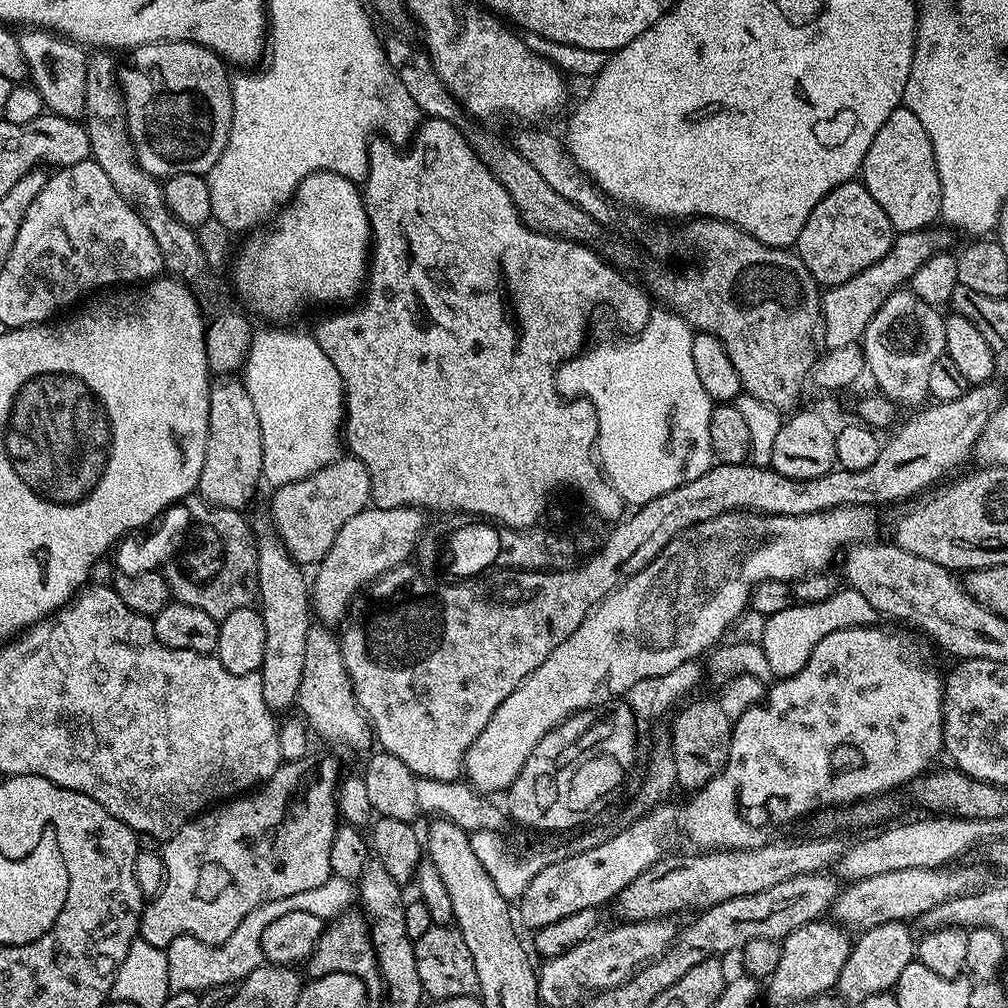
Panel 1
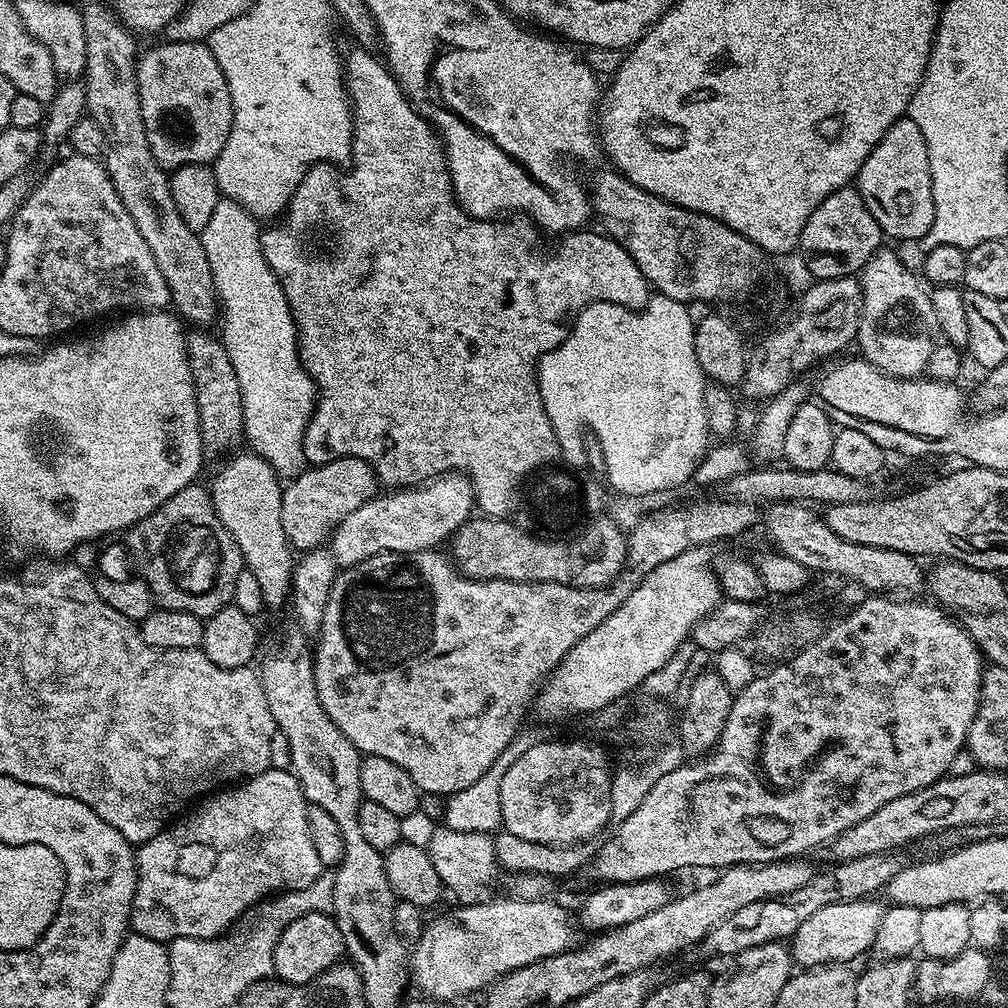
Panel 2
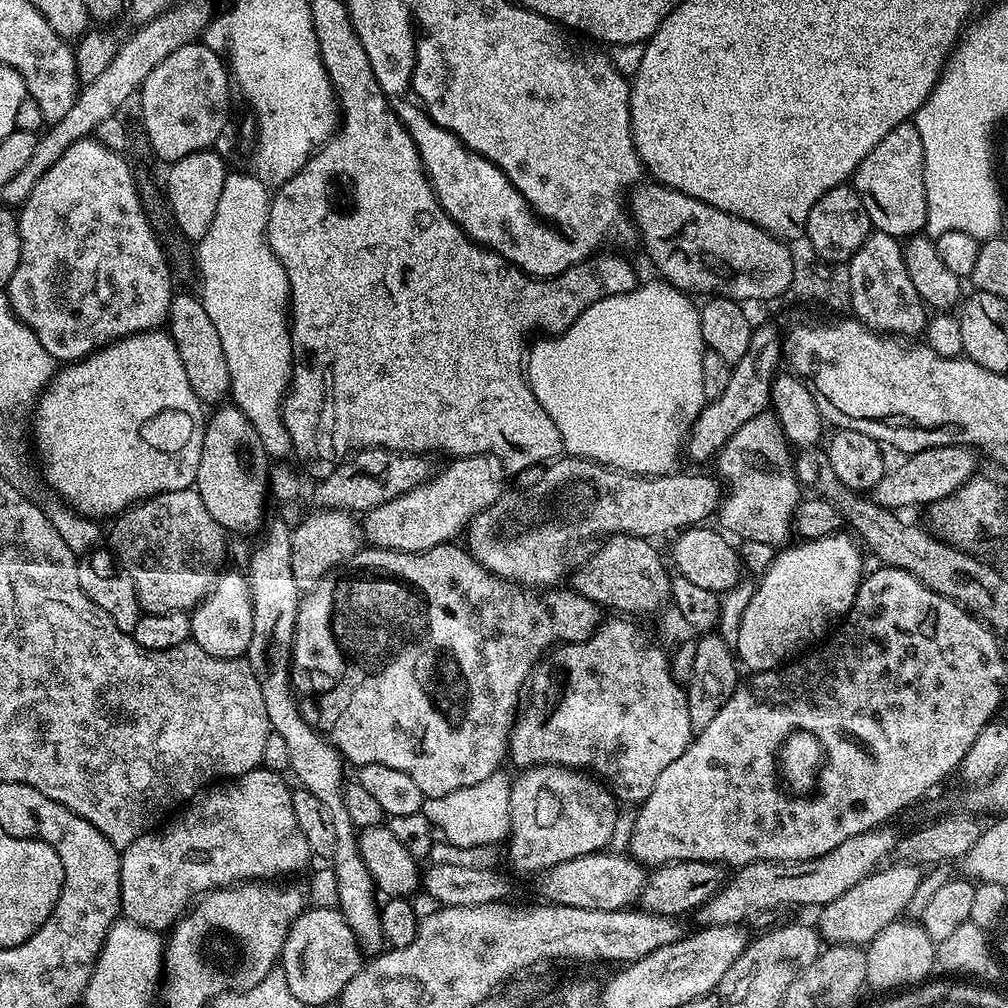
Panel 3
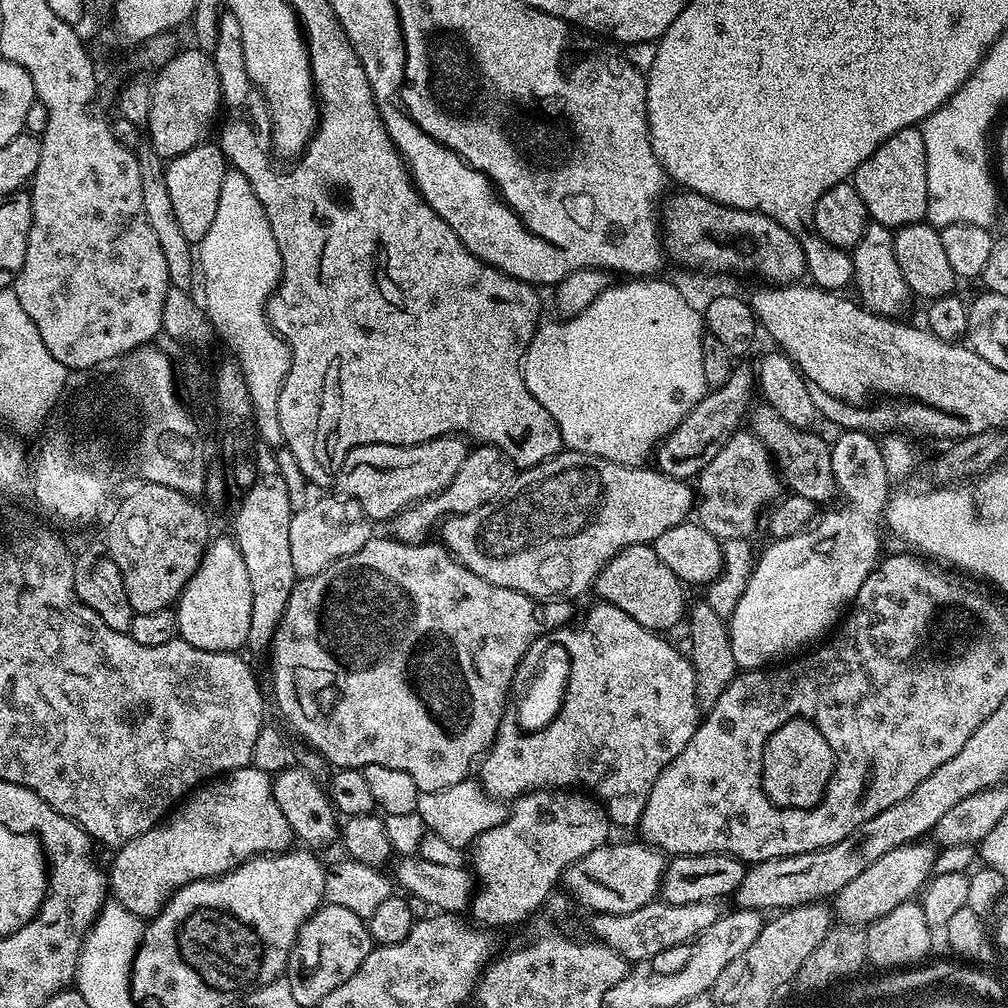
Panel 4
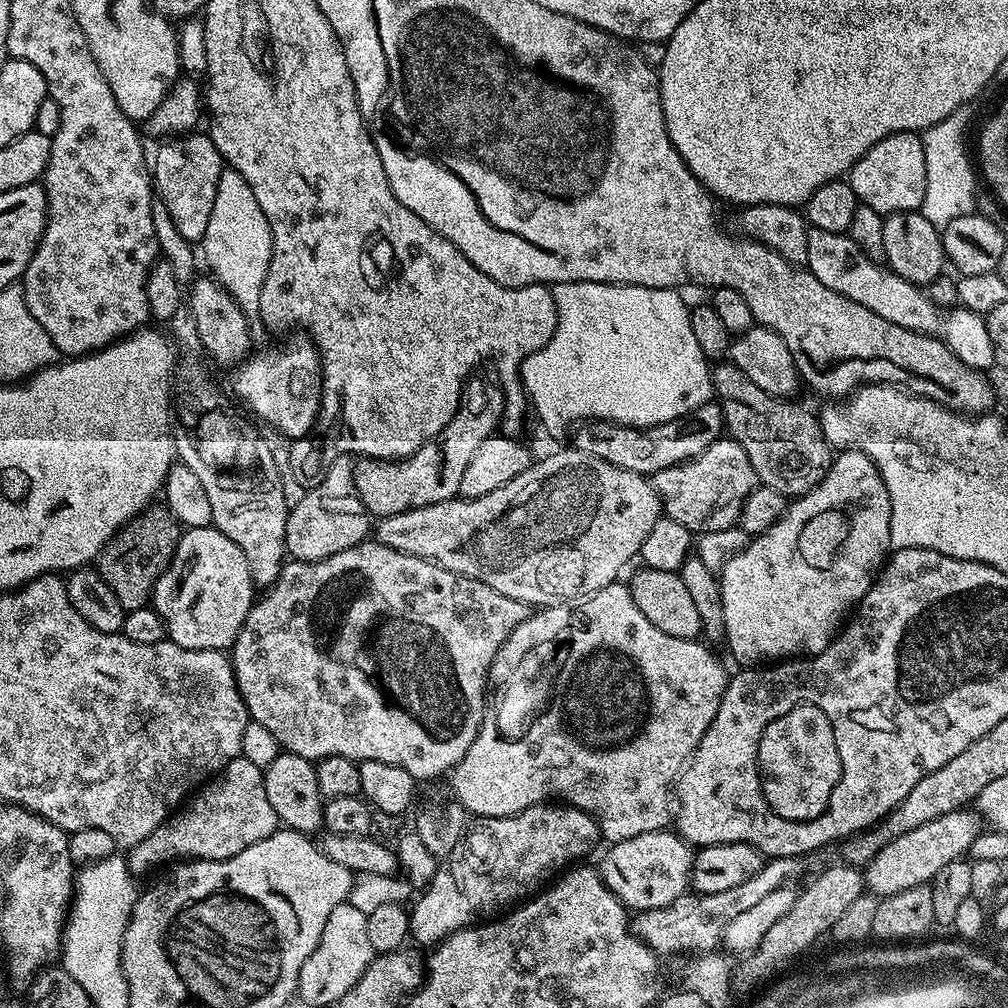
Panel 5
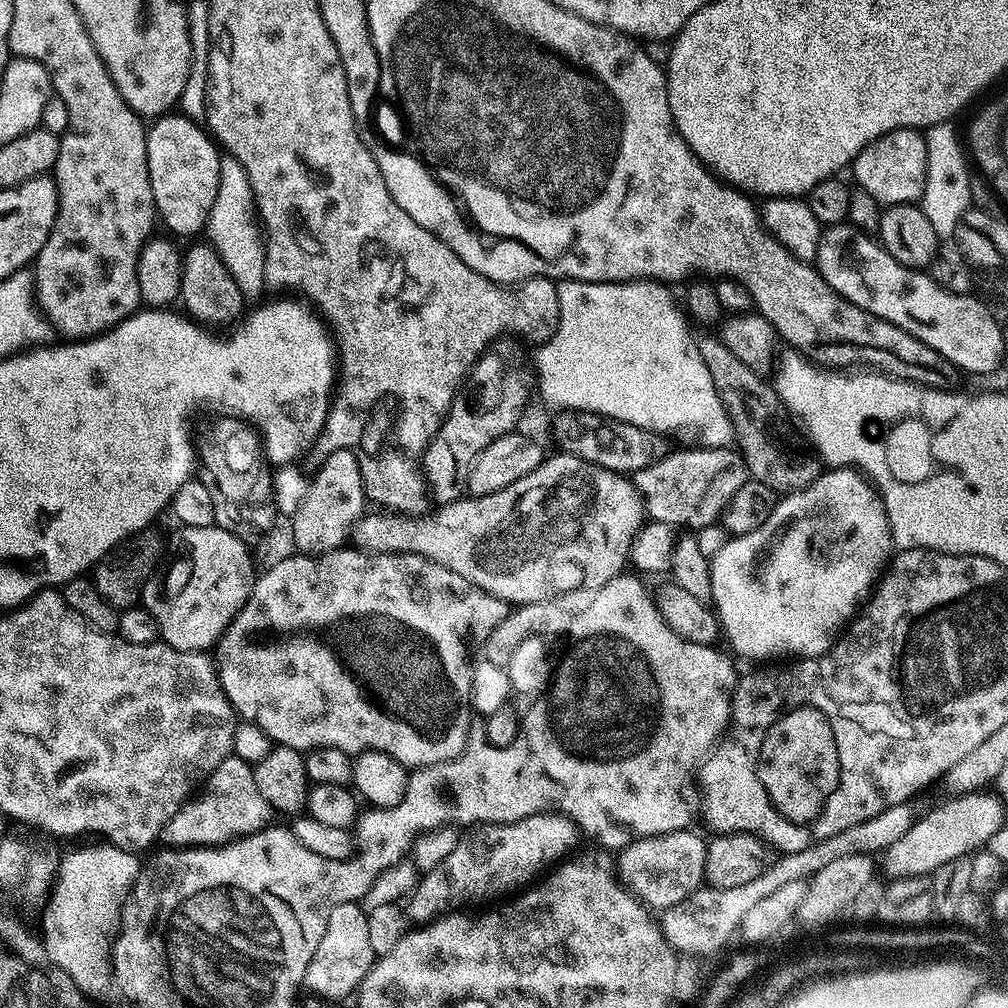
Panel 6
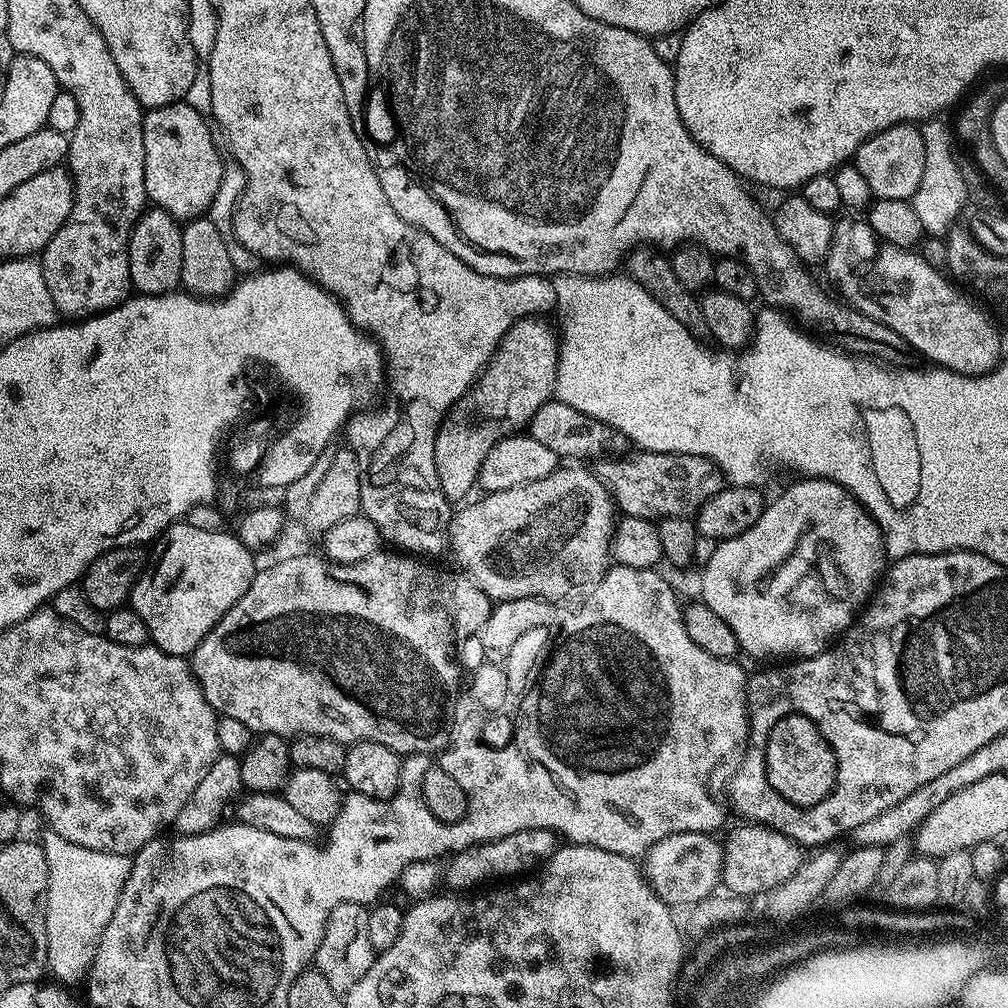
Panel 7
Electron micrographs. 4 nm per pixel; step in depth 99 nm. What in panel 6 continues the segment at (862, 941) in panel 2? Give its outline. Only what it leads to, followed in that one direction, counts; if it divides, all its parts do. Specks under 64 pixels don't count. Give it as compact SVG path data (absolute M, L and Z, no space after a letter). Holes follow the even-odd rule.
M988 790L956 794L945 804L940 804L929 816L921 815L894 846L883 853L884 868L889 877L926 876L938 870L945 862L954 862L954 858L971 856L983 849L994 834L1006 823L1004 816L1005 801L999 795Z

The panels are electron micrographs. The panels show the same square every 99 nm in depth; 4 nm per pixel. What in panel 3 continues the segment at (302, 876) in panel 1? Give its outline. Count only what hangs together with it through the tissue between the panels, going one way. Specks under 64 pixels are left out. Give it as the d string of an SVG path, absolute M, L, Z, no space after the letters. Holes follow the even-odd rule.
M263 766L250 770L246 774L229 779L227 782L217 782L199 792L187 801L186 806L179 809L178 814L171 817L172 825L160 833L160 830L153 830L142 834L130 846L120 853L120 910L123 919L132 920L138 926L149 928L155 932L163 933L171 929L172 925L188 911L194 898L206 892L215 892L217 888L230 888L233 884L241 882L260 882L265 878L276 878L279 872L300 872L307 866L312 856L310 846L306 842L302 830L298 830L298 818L294 818L294 806L292 805L293 789L288 788L284 781L285 777L278 772L272 772Z

